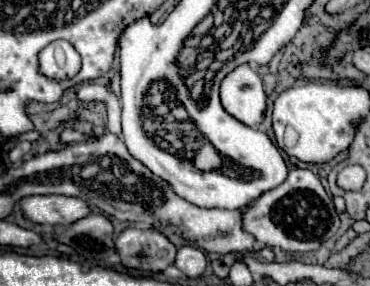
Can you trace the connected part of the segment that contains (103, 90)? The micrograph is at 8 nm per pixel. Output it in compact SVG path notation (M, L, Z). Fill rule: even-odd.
M84 83L78 87L78 99L102 101L106 105L106 111L108 111L108 123L106 123L108 131L114 135L120 133L120 99L108 85Z

